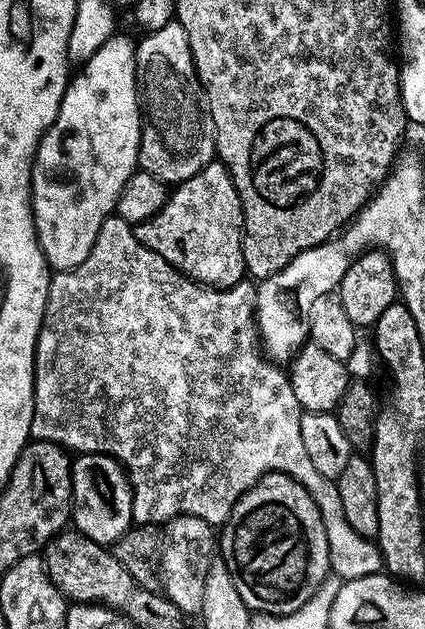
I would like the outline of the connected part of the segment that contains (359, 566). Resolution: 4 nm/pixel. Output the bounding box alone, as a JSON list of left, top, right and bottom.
[31,217,384,581]

